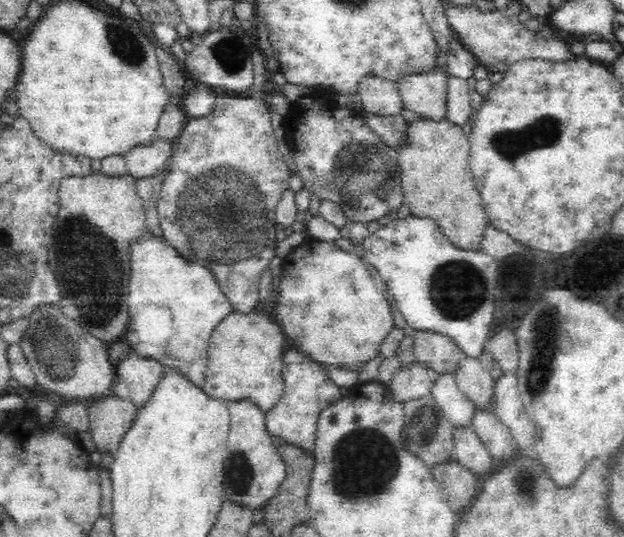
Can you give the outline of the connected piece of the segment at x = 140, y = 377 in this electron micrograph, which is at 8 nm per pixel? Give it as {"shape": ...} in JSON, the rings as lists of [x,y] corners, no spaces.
{"shape":[[[131,352],[115,367],[116,379],[112,394],[144,408],[156,392],[157,385],[164,380],[167,368],[162,362],[143,358]]]}

